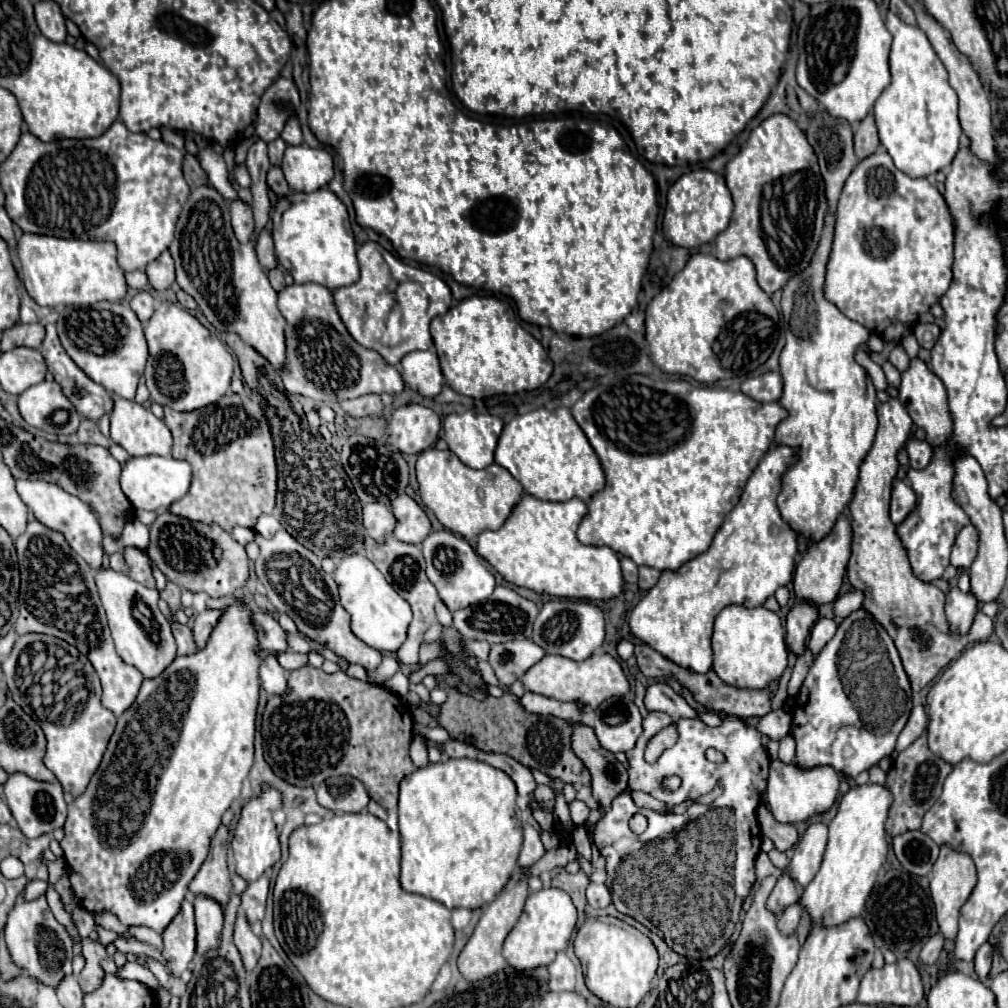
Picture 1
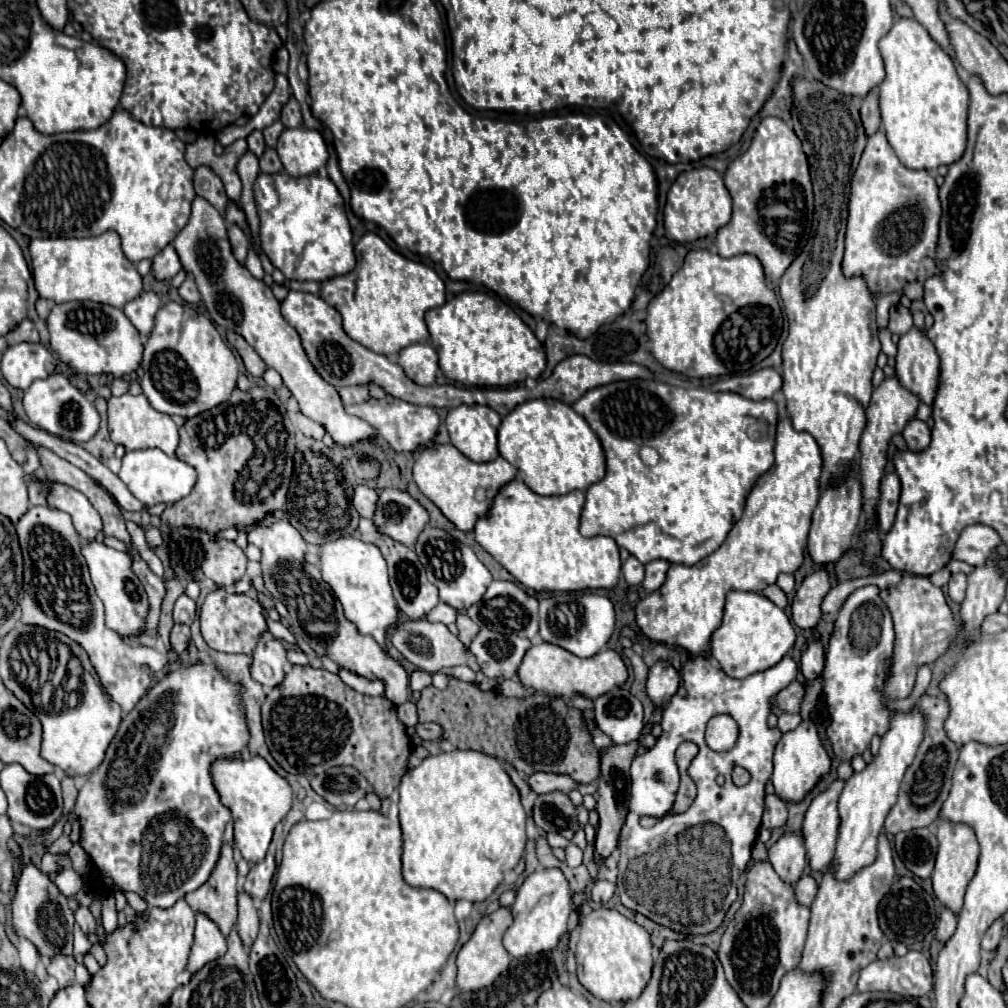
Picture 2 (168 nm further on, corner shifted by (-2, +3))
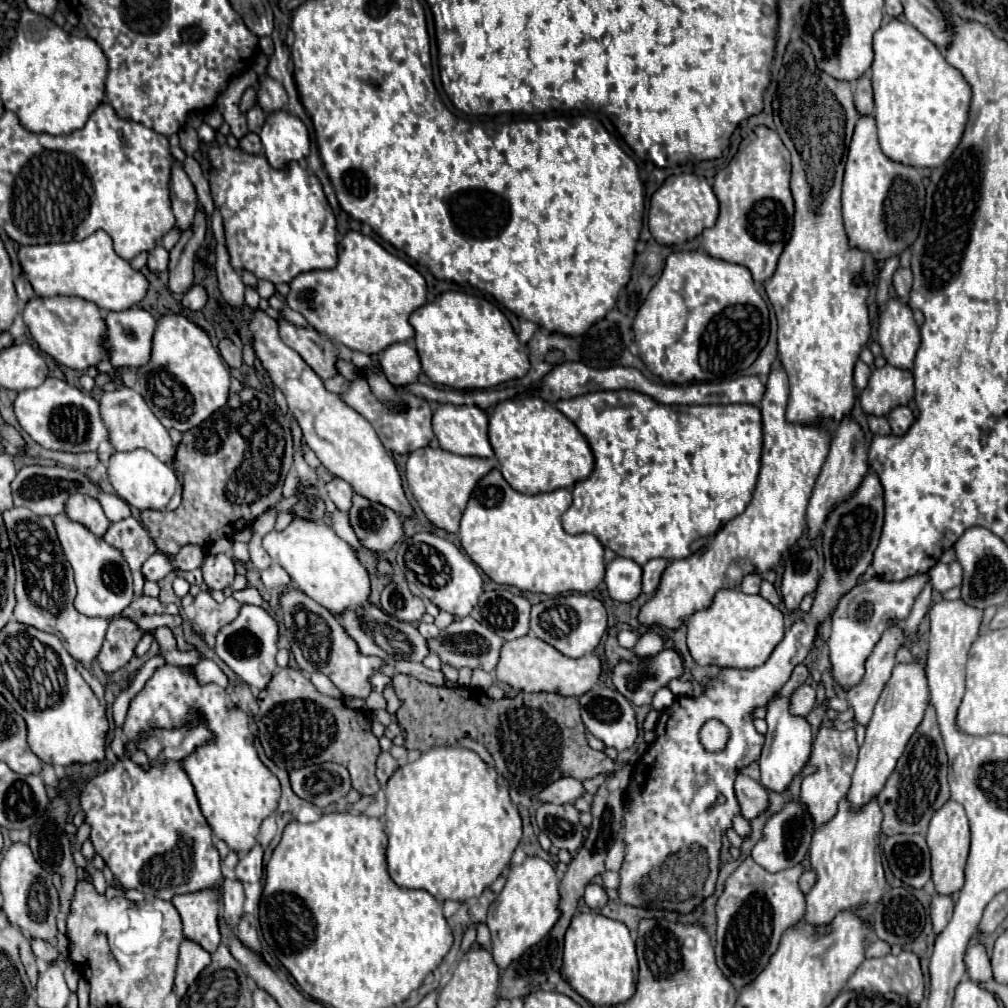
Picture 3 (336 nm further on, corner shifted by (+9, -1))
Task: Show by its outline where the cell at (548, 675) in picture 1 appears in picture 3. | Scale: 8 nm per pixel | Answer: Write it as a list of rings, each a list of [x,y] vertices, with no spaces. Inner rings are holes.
[[[533,634],[505,642],[497,664],[499,682],[509,684],[511,688],[523,692],[559,692],[561,696],[579,698],[599,682],[599,676],[601,676],[601,660],[595,654],[587,654],[573,660],[563,656],[553,646],[545,644]]]

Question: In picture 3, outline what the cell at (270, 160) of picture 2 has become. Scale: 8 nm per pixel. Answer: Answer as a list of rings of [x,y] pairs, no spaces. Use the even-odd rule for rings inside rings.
[[[249,132],[249,134],[239,142],[239,146],[241,146],[243,152],[247,152],[247,154],[253,154],[253,156],[263,154],[263,144],[261,144],[261,140],[259,140],[257,134],[251,134],[251,132]]]

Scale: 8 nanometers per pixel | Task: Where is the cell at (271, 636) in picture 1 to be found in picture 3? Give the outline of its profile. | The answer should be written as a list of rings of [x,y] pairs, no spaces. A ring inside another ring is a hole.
[[[207,590],[199,592],[195,596],[195,626],[203,636],[215,638],[217,632],[225,626],[231,624],[237,618],[237,612],[241,610],[241,604],[233,598],[225,598],[223,602],[217,602]]]

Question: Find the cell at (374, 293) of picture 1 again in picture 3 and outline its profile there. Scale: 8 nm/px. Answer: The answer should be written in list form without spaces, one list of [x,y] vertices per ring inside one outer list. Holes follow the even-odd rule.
[[[361,232],[345,234],[335,268],[299,274],[287,294],[287,306],[301,312],[309,326],[329,340],[365,354],[379,354],[391,344],[409,342],[415,336],[409,314],[421,304],[427,304],[425,278]]]

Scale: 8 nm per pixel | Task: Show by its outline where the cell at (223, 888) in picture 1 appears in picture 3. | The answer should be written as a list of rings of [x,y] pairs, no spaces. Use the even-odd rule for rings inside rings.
[[[205,888],[199,892],[175,896],[171,902],[183,920],[185,938],[201,944],[207,952],[213,954],[221,942],[221,930],[219,930],[221,894],[219,890]]]

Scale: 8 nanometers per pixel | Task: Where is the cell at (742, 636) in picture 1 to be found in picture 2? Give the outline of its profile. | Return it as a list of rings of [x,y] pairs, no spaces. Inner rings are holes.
[[[732,590],[726,596],[722,624],[712,632],[710,654],[732,678],[746,678],[778,664],[794,646],[796,632],[782,608],[758,592]]]

